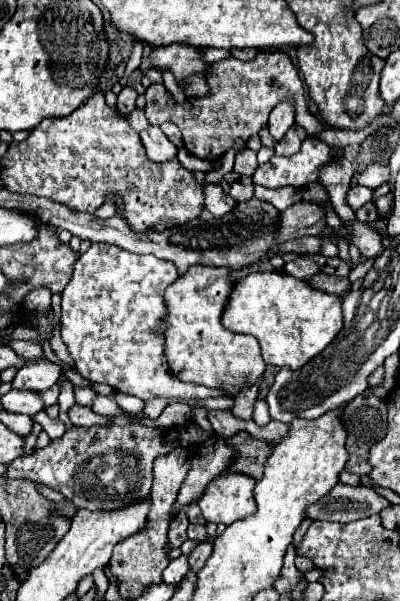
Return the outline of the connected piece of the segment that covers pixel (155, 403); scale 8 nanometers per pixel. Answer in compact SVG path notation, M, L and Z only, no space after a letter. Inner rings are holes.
M155 398L145 402L145 407L143 409L144 414L150 419L157 419L163 409L173 403L173 399L160 399Z

